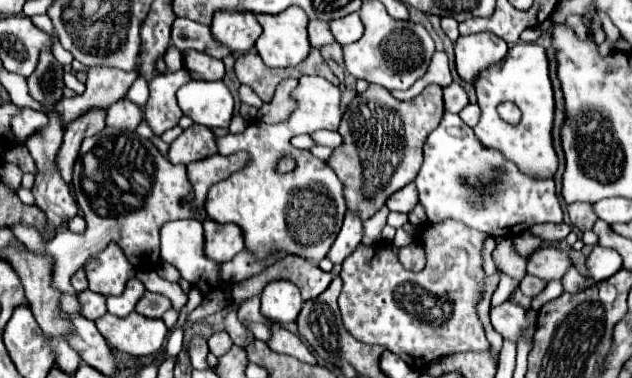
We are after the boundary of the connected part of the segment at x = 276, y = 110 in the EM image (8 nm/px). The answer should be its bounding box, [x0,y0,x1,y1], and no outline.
[258,79,298,123]

